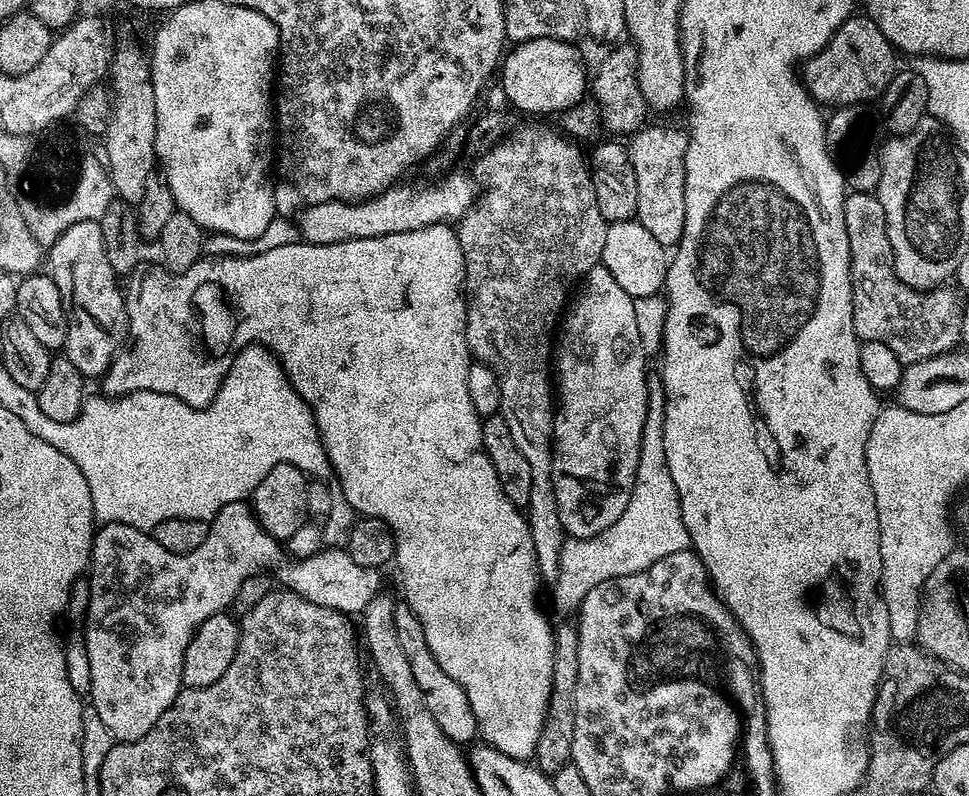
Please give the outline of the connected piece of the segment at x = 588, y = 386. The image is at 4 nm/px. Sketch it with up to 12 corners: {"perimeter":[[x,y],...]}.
{"perimeter":[[603,262],[554,344],[565,533],[630,502],[648,417],[637,301]]}

